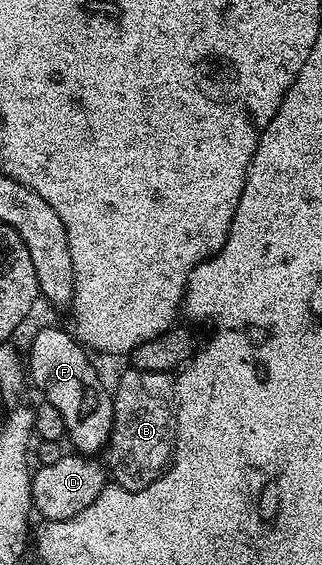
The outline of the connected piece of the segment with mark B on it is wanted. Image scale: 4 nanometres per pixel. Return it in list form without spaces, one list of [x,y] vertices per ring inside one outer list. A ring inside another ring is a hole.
[[[134,367],[119,377],[115,389],[113,385],[113,427],[105,450],[105,468],[114,484],[125,487],[125,491],[136,493],[149,487],[163,474],[172,456],[175,444],[175,383],[171,373],[141,371]]]

